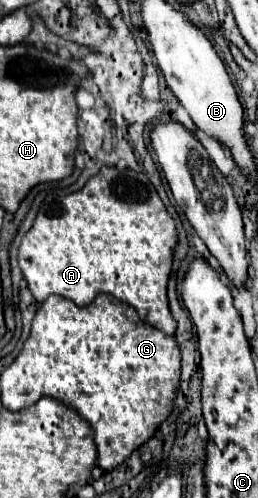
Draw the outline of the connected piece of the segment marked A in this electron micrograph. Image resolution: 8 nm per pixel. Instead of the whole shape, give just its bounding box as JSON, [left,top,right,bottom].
[19,167,177,335]

